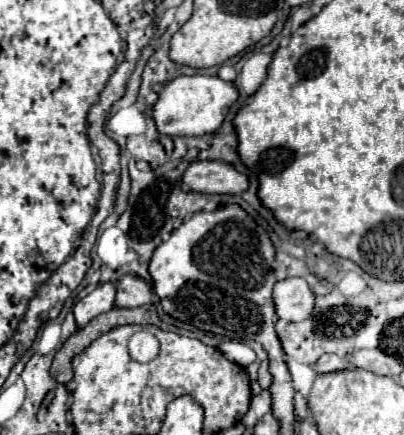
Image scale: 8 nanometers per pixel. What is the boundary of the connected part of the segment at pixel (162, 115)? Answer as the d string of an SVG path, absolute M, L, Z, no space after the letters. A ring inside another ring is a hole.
M177 76L175 80L161 86L157 92L157 102L153 104L151 116L155 120L157 132L165 136L201 136L215 132L225 120L229 106L237 100L237 88L217 76Z

